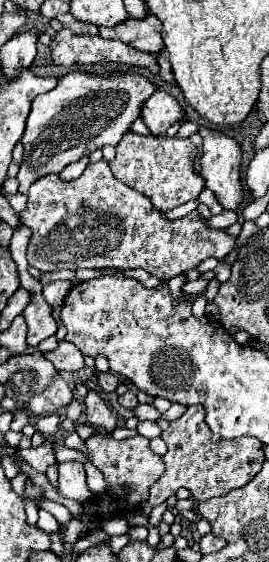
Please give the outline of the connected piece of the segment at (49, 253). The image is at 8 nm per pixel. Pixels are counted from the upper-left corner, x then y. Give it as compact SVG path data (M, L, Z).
M105 160L91 162L73 182L63 182L57 174L35 180L21 220L33 232L27 248L29 266L41 272L61 268L143 268L159 280L171 280L209 256L223 260L237 244L237 236L207 228L197 212L173 222L165 220L147 196L117 180Z

